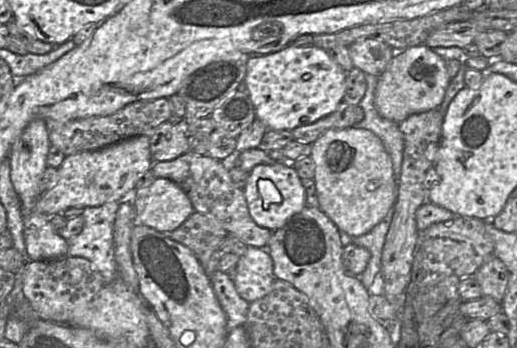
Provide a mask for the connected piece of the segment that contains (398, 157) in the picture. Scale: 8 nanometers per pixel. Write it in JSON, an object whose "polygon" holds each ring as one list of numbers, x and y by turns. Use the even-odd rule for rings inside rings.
{"polygon":[[366,74,365,77,367,90,359,104,364,110,365,117,354,127,368,129,380,138,392,159,394,175,399,183,404,154,404,135,399,129,399,124,381,116,375,107,375,90,378,77,371,74]]}

